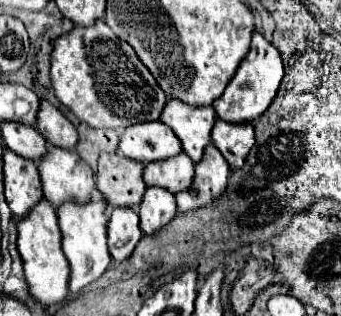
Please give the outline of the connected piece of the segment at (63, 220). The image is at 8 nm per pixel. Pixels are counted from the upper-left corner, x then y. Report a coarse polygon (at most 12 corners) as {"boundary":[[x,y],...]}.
{"boundary":[[104,195],[58,213],[70,291],[112,263]]}

